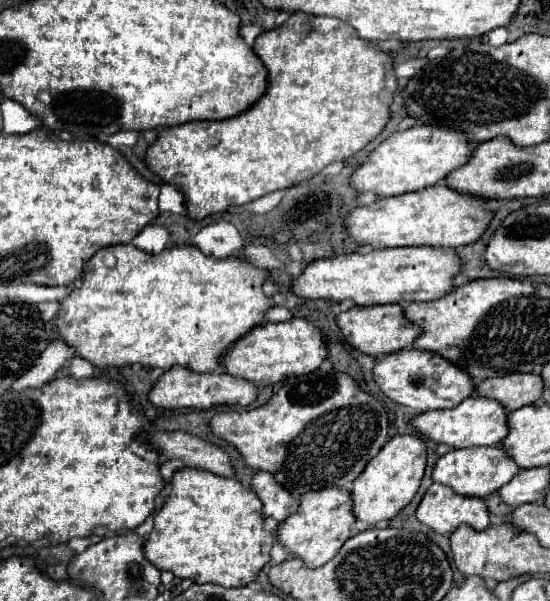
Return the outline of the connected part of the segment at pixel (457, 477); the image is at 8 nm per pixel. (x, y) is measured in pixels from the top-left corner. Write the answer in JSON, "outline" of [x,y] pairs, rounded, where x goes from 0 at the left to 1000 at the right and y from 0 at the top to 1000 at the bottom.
{"outline":[[[896,742],[896,745],[835,745],[820,749],[809,759],[802,759],[787,779],[787,799],[820,809],[827,819],[842,825],[867,825],[867,829],[885,829],[889,822],[904,819],[911,809],[918,809],[929,795],[936,795],[940,785],[951,779],[940,775],[915,742]]]}

